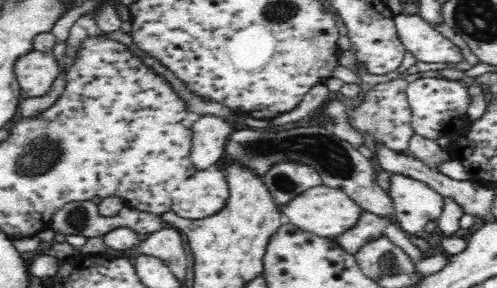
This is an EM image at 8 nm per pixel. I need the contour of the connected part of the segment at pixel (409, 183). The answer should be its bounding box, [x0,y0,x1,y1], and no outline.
[390,173,442,236]

